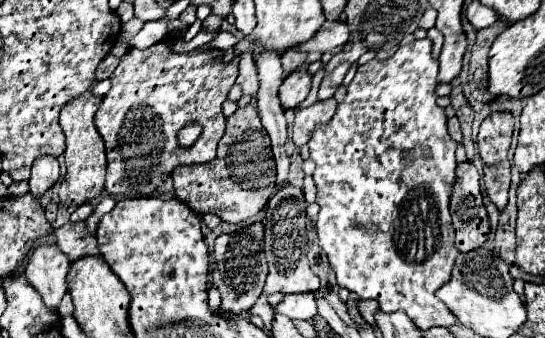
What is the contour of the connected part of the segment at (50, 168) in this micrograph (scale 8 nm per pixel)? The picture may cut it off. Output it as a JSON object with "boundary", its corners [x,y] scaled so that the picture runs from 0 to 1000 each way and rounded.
{"boundary":[[[90,459],[68,464],[68,476],[61,482],[61,500],[57,500],[57,530],[53,530],[57,571],[79,577],[105,530],[108,530],[108,476]]]}

